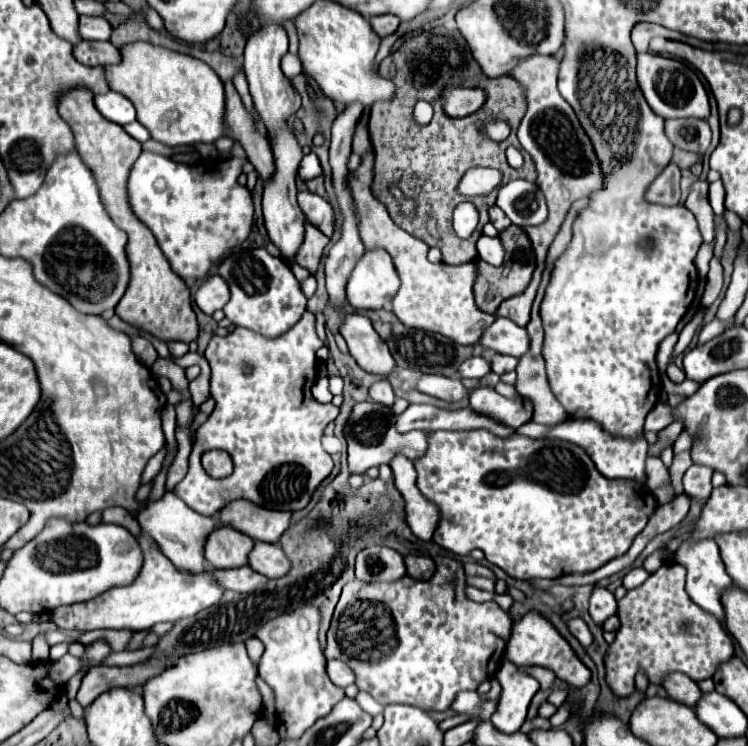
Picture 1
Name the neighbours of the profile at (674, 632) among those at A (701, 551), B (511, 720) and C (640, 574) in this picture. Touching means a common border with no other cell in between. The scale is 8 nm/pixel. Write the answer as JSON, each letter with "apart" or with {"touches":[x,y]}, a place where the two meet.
{"A":{"touches":[691,598]},"B":"apart","C":{"touches":[641,584]}}

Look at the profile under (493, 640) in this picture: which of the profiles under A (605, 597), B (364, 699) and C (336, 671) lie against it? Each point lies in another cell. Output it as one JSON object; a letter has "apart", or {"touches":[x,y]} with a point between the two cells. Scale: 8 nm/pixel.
{"A":"apart","B":{"touches":[373,697]},"C":{"touches":[347,665]}}

